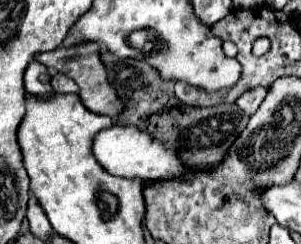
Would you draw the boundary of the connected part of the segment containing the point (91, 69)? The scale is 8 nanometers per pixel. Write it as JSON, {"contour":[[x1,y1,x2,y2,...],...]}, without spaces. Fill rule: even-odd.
{"contour":[[79,42,71,48,65,48,65,46,59,46,51,52,41,52,35,56,35,60,43,62,47,68,55,68,57,72,63,72,67,74,69,78,73,78,79,86,79,96,85,104,85,108,97,112,97,114,107,114,111,118,115,118,119,112,121,112,121,102,117,98,117,94,113,92,113,88,109,86,107,82,107,72,105,72,105,66,101,64,99,60,99,46,95,42]]}

